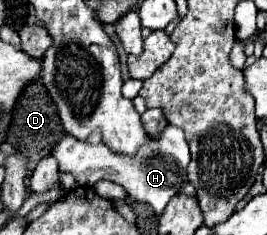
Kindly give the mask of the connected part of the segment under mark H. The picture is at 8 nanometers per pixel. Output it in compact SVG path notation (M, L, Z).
M168 124L158 138L148 138L138 148L138 152L132 156L106 148L106 144L102 142L98 132L90 134L88 140L78 140L78 138L66 134L58 142L58 146L54 146L52 156L58 160L58 172L72 174L76 178L78 186L92 188L98 180L116 182L134 200L150 204L156 214L162 214L162 210L166 208L170 198L176 196L178 190L188 182L188 176L186 176L186 168L190 162L188 142L184 138L184 132L172 124Z

